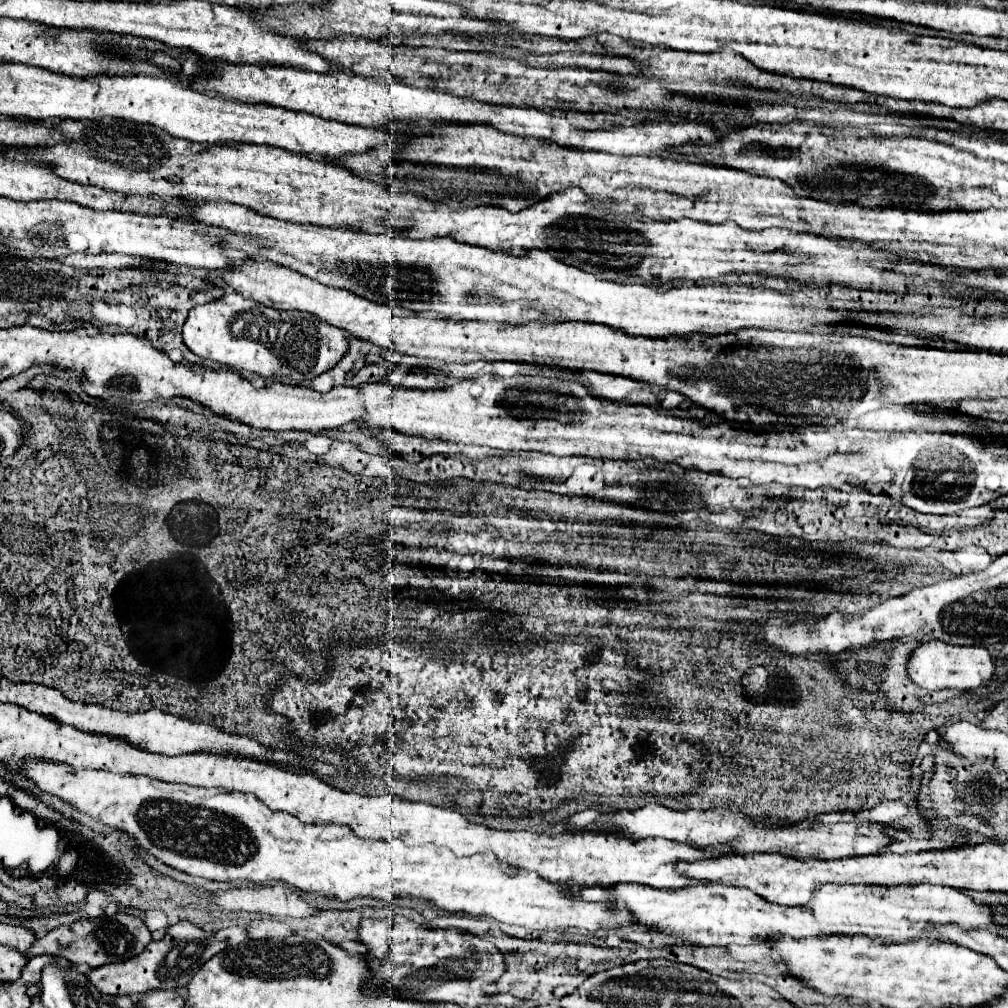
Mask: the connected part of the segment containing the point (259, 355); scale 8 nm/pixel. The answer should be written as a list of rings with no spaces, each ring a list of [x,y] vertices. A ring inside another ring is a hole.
[[[236,291],[190,309],[182,335],[188,349],[198,357],[210,357],[220,365],[256,373],[264,379],[290,377],[296,383],[306,383],[332,369],[332,359],[342,359],[350,347],[350,335],[344,329],[338,329],[316,315],[270,309],[244,299]]]

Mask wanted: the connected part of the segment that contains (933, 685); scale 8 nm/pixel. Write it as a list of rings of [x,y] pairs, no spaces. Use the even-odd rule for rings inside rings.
[[[928,641],[920,643],[908,657],[906,673],[910,681],[924,689],[978,689],[986,685],[996,667],[990,657],[990,653],[984,647],[960,647],[960,645],[948,645],[944,641]]]

